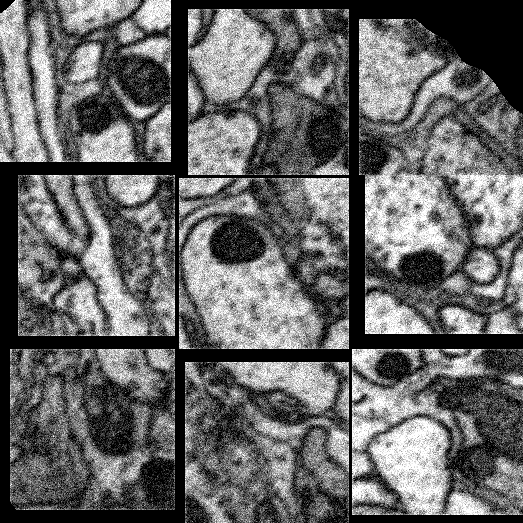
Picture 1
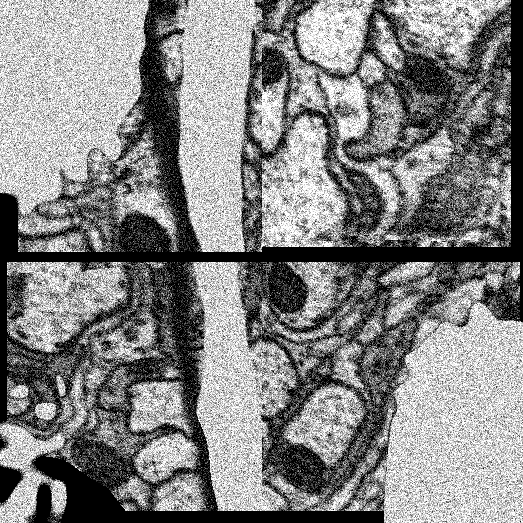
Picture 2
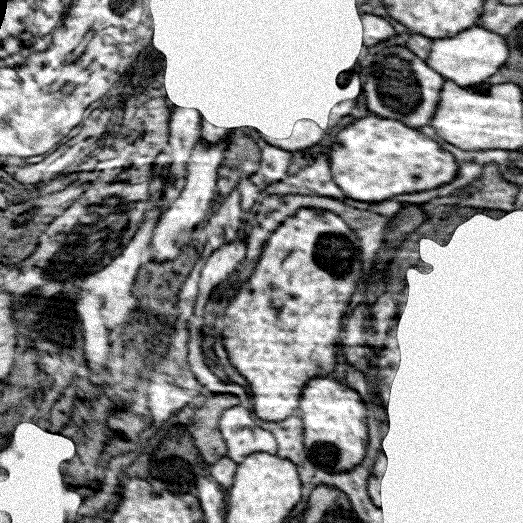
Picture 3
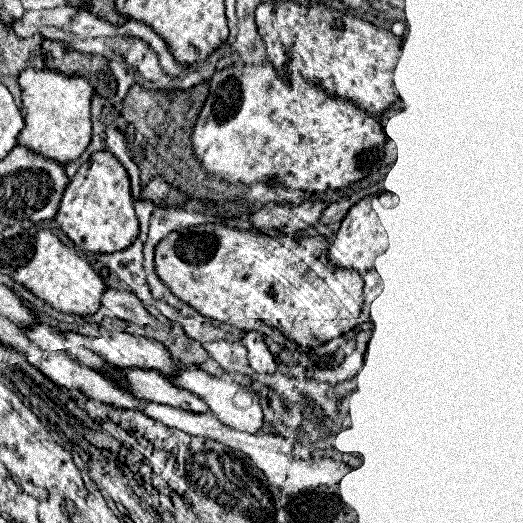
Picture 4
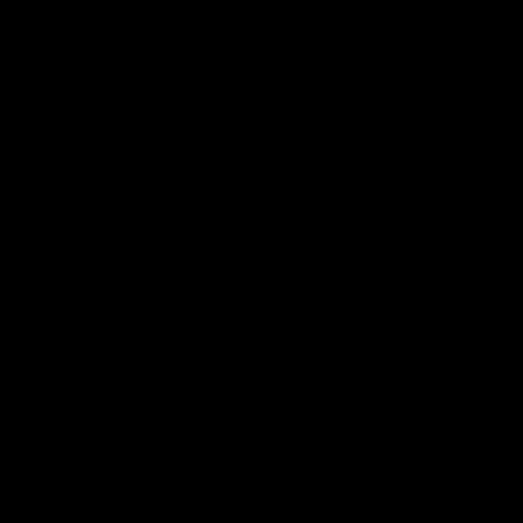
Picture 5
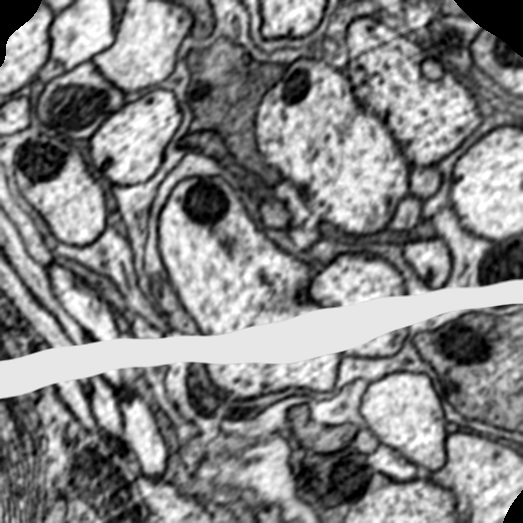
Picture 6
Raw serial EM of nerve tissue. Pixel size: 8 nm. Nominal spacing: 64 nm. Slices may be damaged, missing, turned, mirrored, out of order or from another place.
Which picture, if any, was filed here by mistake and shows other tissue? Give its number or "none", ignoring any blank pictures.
none

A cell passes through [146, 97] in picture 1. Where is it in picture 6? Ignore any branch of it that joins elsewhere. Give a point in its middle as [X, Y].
[75, 101]

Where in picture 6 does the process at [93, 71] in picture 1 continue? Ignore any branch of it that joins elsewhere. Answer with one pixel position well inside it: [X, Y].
[12, 117]

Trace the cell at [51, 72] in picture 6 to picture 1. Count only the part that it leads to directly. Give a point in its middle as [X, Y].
[126, 31]

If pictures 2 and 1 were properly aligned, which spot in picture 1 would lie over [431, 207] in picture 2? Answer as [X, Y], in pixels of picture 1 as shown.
[236, 439]

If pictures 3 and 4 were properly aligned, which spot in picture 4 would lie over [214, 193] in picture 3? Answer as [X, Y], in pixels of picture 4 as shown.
[211, 367]

